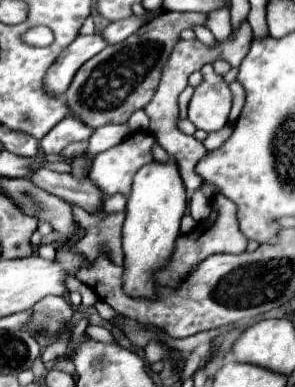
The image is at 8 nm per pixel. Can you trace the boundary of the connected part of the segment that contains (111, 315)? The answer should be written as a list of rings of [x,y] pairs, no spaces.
[[[101,300],[97,301],[95,308],[101,318],[109,323],[113,323],[116,317],[119,315],[113,308],[106,304],[106,302],[102,302]]]

